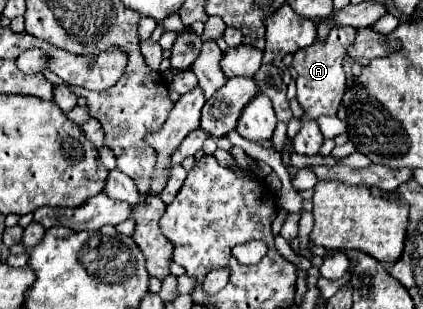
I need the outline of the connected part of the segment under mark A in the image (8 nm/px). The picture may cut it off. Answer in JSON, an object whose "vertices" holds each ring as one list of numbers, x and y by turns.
{"vertices":[[335,26,329,32,327,42,315,42,315,46,309,46,307,50,297,50,293,54,293,68,297,72,297,100,305,110,303,128,301,132,293,138,295,152,305,154,305,156,315,156,319,154,319,148,323,144,323,134,319,130,317,118,323,114,335,114,343,92,345,92,345,70,343,70,343,50,351,44,351,38,355,38,355,28,351,26]]}

